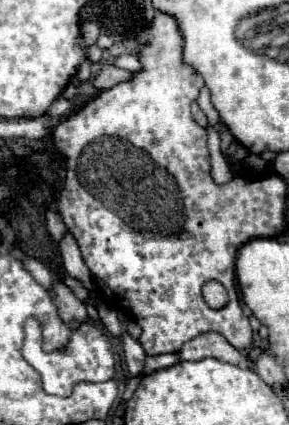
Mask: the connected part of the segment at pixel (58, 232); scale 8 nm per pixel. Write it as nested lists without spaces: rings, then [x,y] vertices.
[[[57,212],[47,214],[47,230],[53,236],[53,240],[57,240],[57,242],[61,242],[61,238],[65,236],[67,226],[63,224],[63,220],[61,220],[61,216]]]

